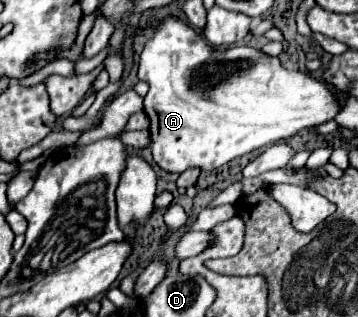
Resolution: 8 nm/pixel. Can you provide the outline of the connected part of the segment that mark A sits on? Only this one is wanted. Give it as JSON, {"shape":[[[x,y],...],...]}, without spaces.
{"shape":[[[164,17],[156,25],[152,39],[142,51],[138,77],[150,87],[144,99],[144,111],[150,119],[152,157],[158,167],[168,173],[182,173],[188,167],[200,167],[202,171],[218,169],[220,165],[254,149],[292,137],[300,129],[334,119],[340,111],[336,95],[328,91],[322,81],[312,79],[302,71],[288,71],[276,57],[264,55],[248,45],[216,49],[178,17]]]}

